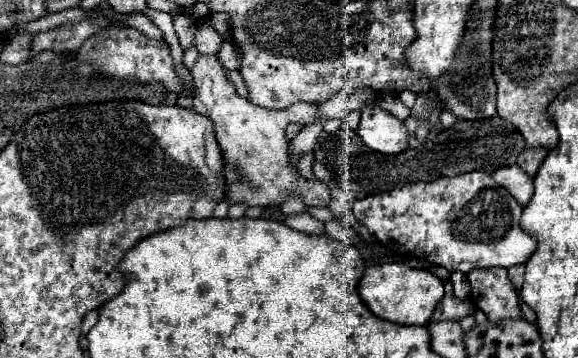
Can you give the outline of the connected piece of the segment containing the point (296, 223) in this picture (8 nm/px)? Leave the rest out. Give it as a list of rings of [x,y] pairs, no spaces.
[[[303,212],[303,214],[283,216],[283,222],[285,222],[289,228],[299,230],[299,232],[307,232],[307,234],[323,234],[323,232],[325,232],[323,222],[311,218],[307,212]]]

